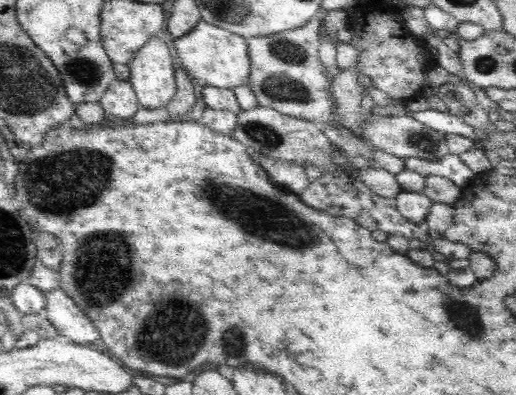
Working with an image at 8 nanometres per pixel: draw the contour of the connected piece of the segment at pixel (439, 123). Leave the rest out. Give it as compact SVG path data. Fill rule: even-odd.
M427 110L420 112L410 112L412 118L423 122L426 126L437 130L438 132L443 132L446 134L460 134L474 140L476 138L475 128L466 124L458 116L452 114L449 110L447 111L437 111L437 110Z

